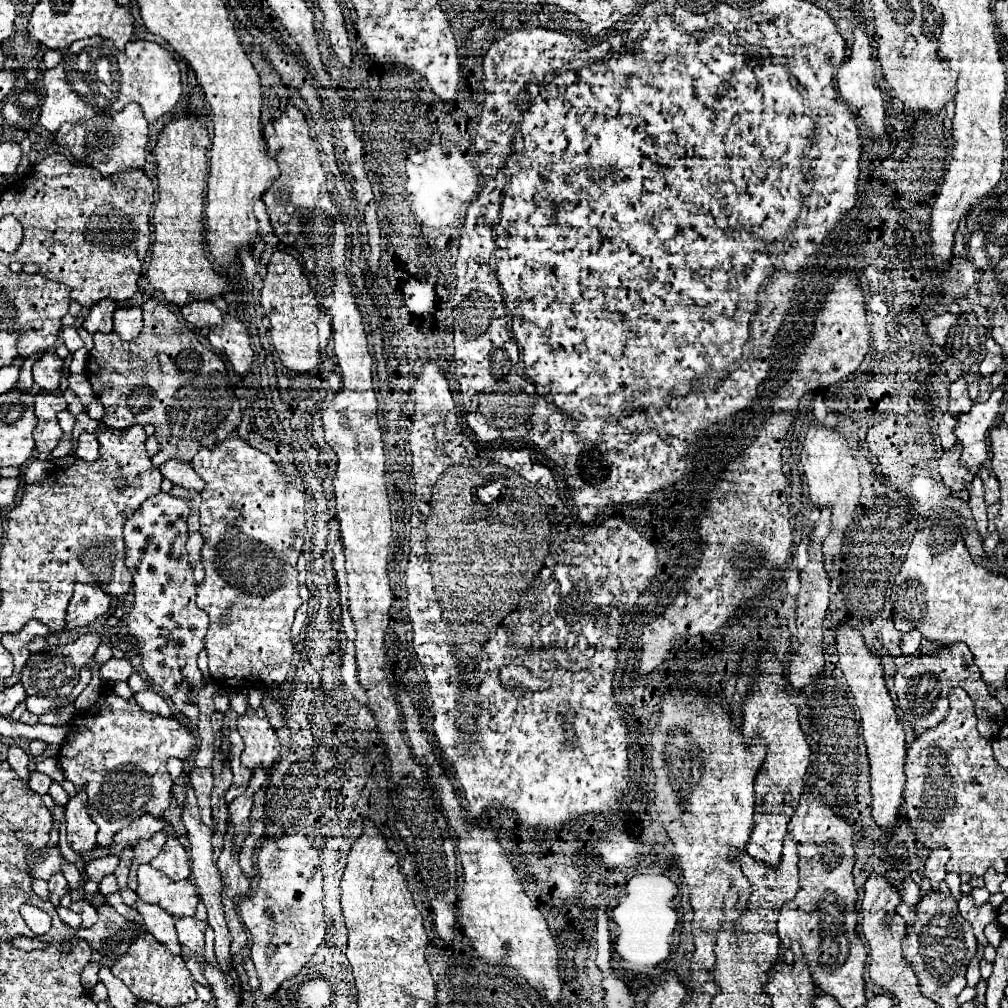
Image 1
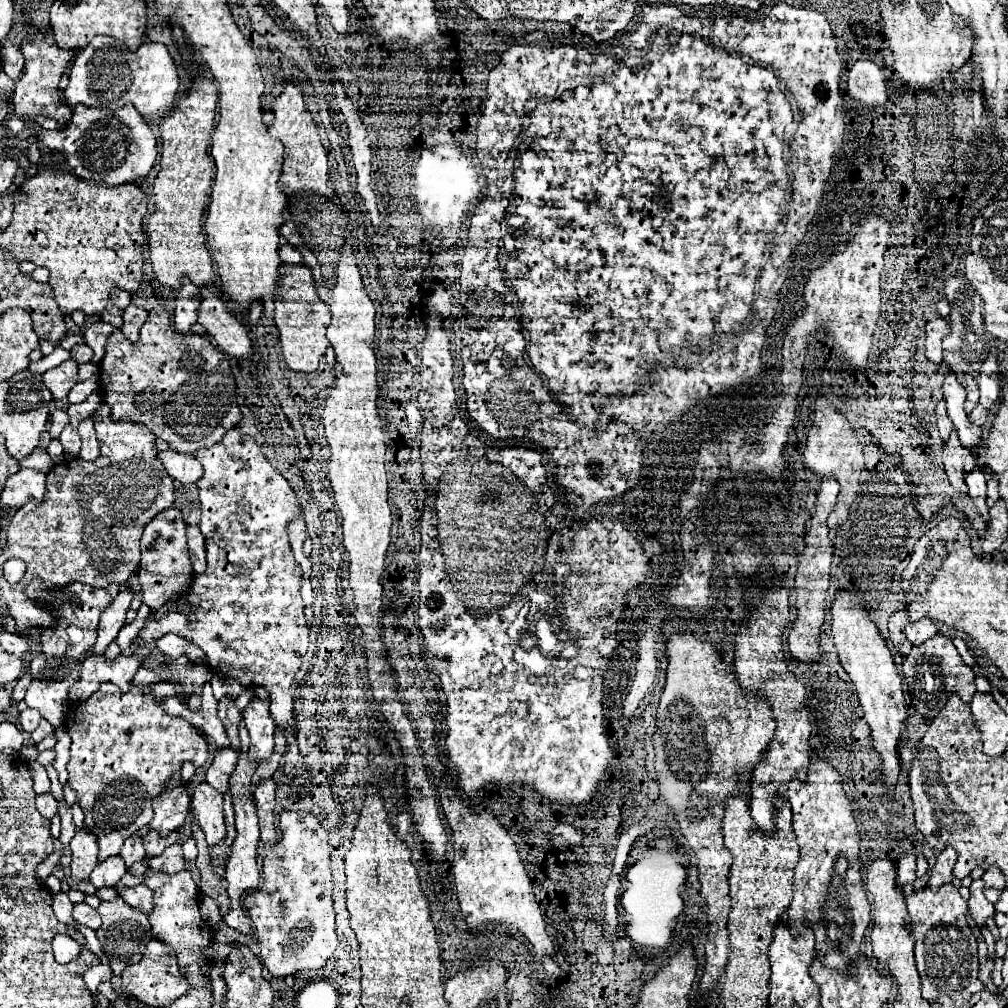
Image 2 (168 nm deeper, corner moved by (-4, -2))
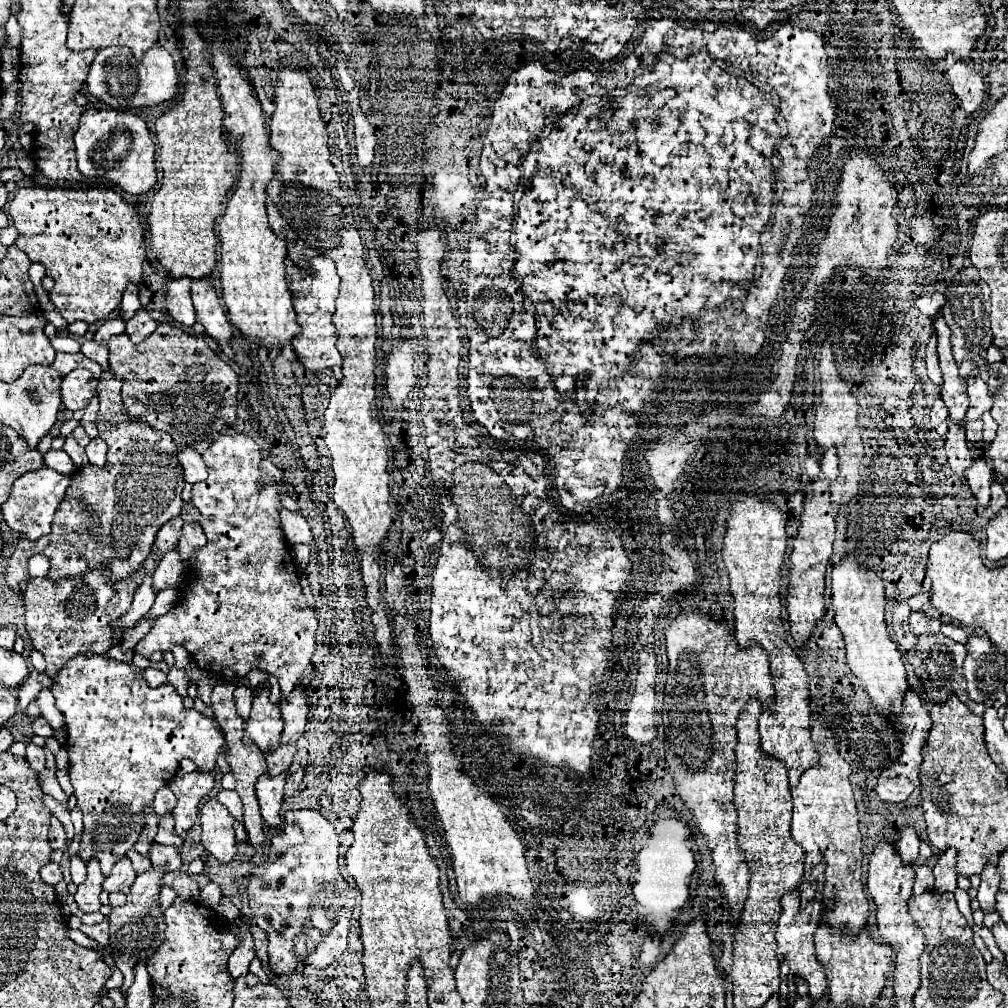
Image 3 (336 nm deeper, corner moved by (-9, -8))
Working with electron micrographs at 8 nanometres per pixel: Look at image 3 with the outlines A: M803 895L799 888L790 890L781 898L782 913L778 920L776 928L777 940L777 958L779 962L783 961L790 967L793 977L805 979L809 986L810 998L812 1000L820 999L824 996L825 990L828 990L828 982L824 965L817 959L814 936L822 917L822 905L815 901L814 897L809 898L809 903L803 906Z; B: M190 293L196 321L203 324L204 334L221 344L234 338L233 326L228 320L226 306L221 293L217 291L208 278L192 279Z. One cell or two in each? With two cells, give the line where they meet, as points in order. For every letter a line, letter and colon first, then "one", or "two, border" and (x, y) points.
A: one
B: one

